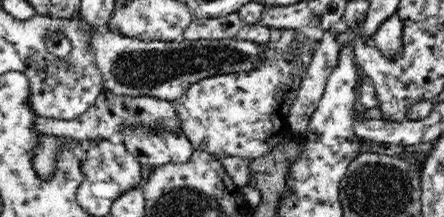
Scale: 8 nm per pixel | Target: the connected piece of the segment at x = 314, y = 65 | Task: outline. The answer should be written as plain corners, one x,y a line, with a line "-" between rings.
335,28
324,31
318,48
312,54
311,63
303,73
295,103
289,111
288,122
292,133
307,128
308,120
311,119
312,112
323,95
328,77
337,65
340,51
339,40
335,35
337,35

